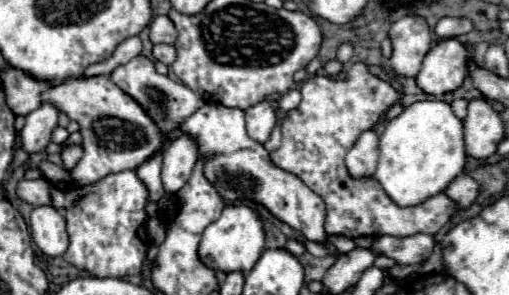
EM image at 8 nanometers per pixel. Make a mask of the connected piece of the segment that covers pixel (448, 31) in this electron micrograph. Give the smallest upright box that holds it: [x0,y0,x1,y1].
[435,18,473,38]

